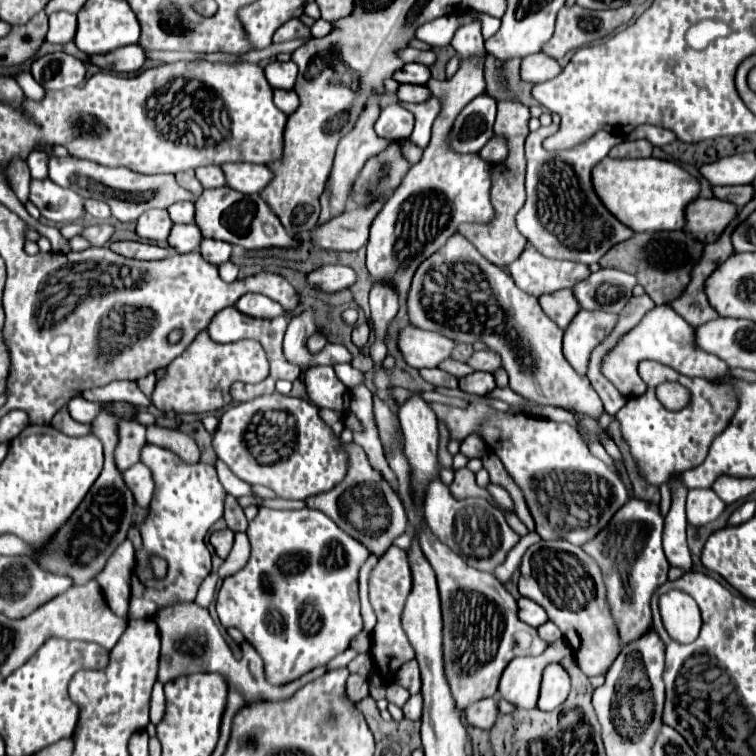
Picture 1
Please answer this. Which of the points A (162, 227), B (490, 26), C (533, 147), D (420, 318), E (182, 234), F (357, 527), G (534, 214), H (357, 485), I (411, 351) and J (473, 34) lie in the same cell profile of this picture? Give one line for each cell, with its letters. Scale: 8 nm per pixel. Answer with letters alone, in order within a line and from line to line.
A
B
C G
D
E
F H
I
J

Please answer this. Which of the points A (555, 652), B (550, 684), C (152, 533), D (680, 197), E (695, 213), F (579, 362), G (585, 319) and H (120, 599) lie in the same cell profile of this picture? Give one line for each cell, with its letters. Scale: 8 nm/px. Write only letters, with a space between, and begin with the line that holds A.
A
B
C
D
E
F G
H

